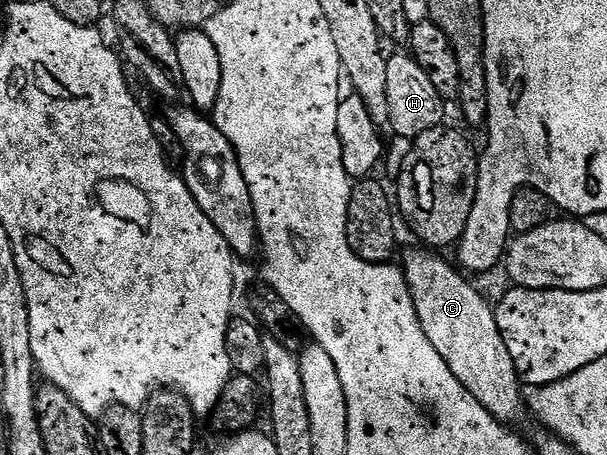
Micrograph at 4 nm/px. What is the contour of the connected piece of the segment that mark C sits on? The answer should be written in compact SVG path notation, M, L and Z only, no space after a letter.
M423 253L427 254L409 255L404 262L401 262L401 269L407 278L407 287L415 305L417 320L425 336L429 336L429 344L437 348L437 356L445 360L449 372L453 372L453 376L457 376L457 380L461 382L461 388L465 388L465 392L469 392L469 396L473 396L473 400L477 400L477 404L481 404L485 412L489 412L498 422L504 424L521 421L523 414L525 415L524 391L521 389L519 373L515 371L515 365L509 356L509 348L505 348L505 340L501 340L492 303L487 303L466 282L468 279L454 265L451 267L445 259L438 258L435 255L438 253Z

